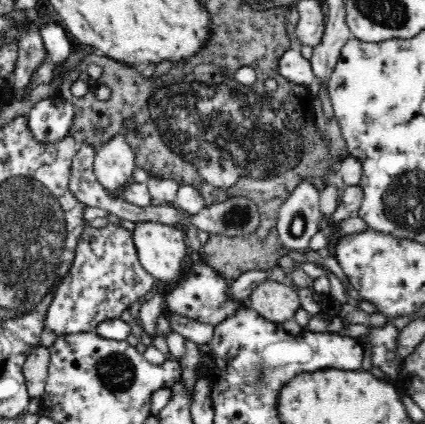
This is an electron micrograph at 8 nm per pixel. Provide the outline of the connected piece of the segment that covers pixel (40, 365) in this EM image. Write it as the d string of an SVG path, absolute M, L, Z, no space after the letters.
M35 347L23 364L23 373L31 398L43 397L45 383L49 373L50 352L46 347Z

